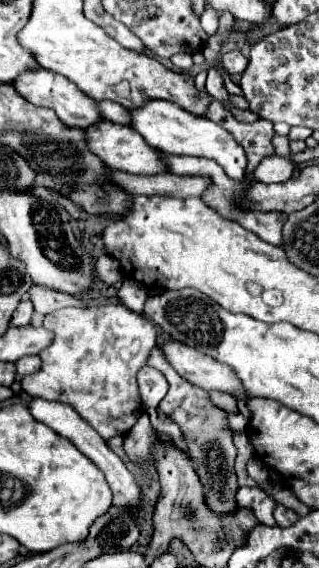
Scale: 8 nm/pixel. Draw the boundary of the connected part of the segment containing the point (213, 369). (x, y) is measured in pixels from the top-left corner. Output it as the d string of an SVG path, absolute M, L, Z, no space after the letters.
M180 341L160 343L158 349L164 353L166 361L176 369L176 373L188 379L192 385L198 385L206 391L216 389L230 395L236 393L240 399L248 401L244 387L238 383L238 377L234 375L234 371L230 371L230 367L224 367L224 363L202 355L194 347L188 347Z

